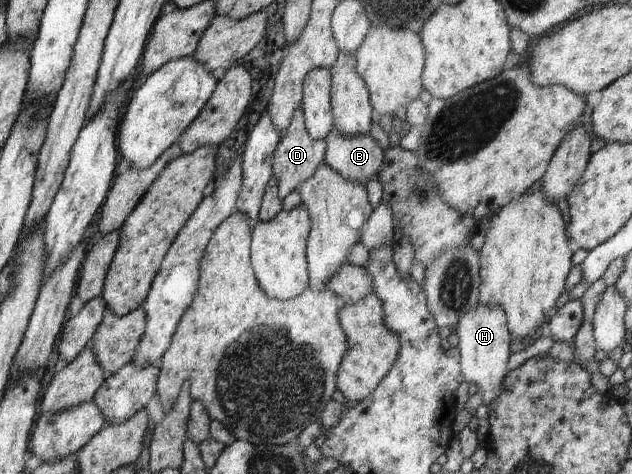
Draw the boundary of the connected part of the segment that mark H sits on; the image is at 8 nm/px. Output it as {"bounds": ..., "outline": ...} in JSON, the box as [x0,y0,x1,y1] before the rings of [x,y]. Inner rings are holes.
{"bounds":[455,305,513,404],"outline":[[[480,305],[465,312],[455,324],[458,336],[458,362],[463,380],[474,382],[482,393],[483,404],[492,402],[501,389],[504,377],[507,375],[506,366],[510,358],[510,341],[513,339],[507,325],[506,313],[498,305]]]}

